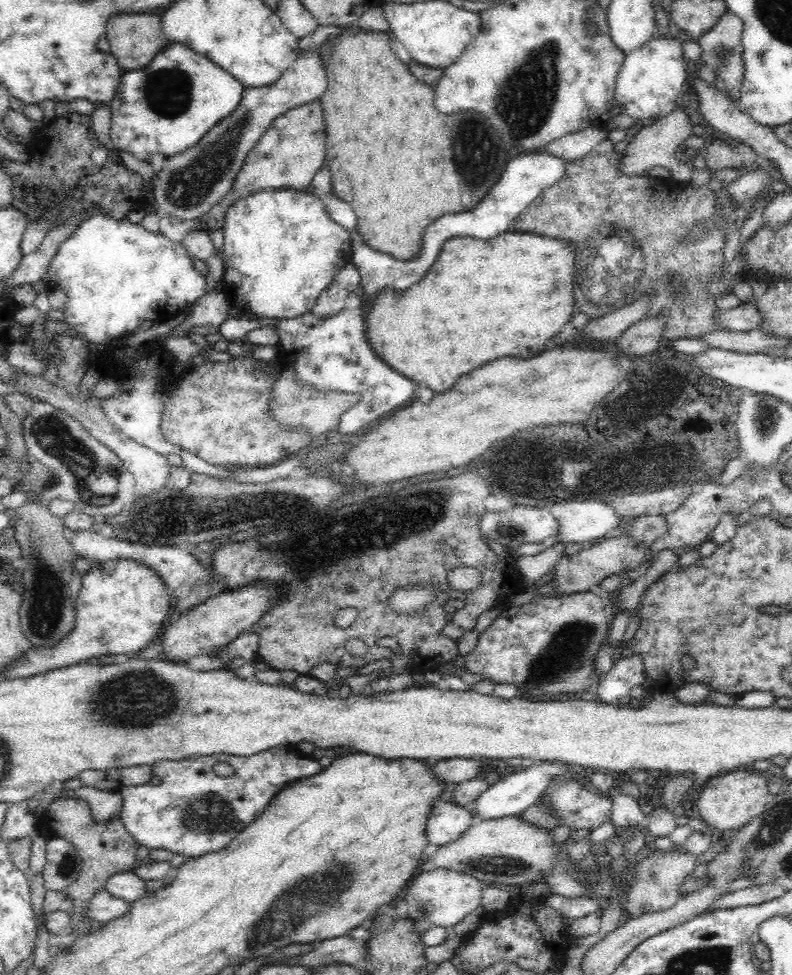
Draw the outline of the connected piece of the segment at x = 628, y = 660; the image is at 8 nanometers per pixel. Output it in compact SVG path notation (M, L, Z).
M633 652L630 656L622 657L608 672L603 673L603 681L596 688L602 703L611 705L616 698L626 700L630 689L634 686L643 686L652 690L653 680L646 674L643 664L643 656Z

